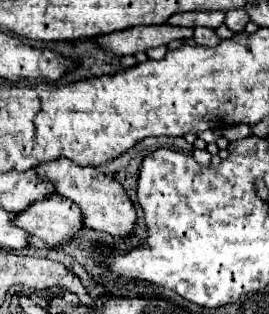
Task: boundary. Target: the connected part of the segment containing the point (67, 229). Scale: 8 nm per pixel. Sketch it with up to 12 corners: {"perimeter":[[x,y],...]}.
{"perimeter":[[62,195],[18,213],[16,225],[48,247],[84,229],[80,207]]}

